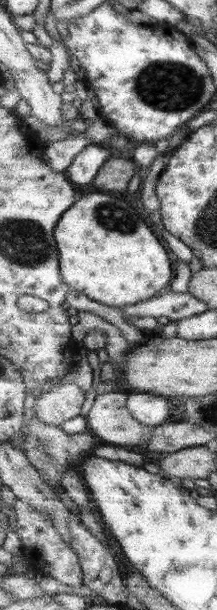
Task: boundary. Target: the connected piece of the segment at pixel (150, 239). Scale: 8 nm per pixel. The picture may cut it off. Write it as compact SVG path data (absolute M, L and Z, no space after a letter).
M85 194L67 210L54 232L66 284L92 300L114 307L129 307L159 296L175 276L167 248L129 204L128 194Z

